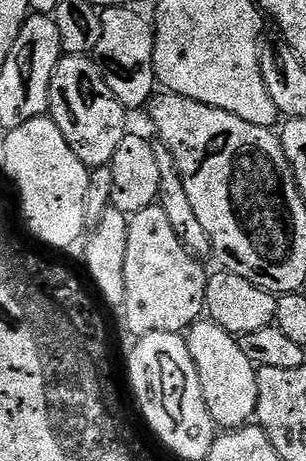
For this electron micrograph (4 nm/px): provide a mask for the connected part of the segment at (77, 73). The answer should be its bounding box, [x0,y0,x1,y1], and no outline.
[47,54,129,169]

